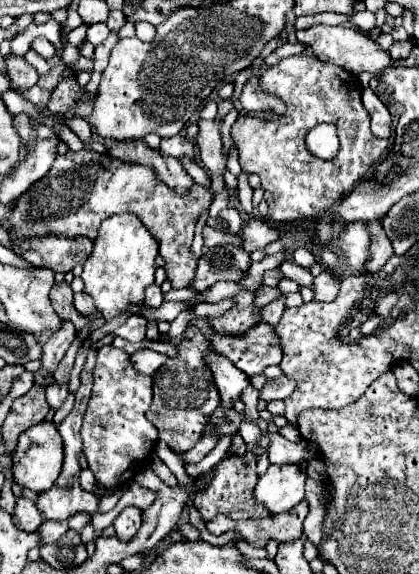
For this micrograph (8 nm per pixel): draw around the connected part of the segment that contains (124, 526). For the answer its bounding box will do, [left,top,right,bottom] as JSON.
[113,506,143,542]

